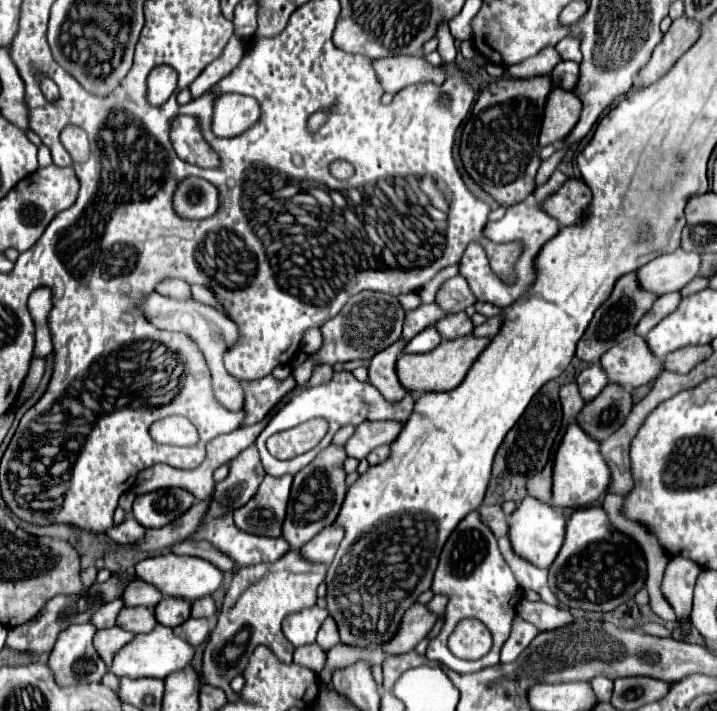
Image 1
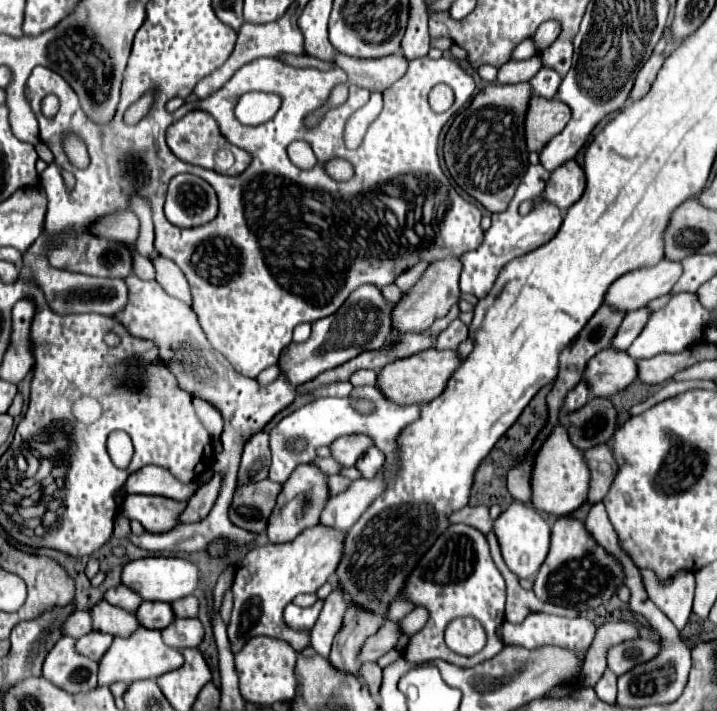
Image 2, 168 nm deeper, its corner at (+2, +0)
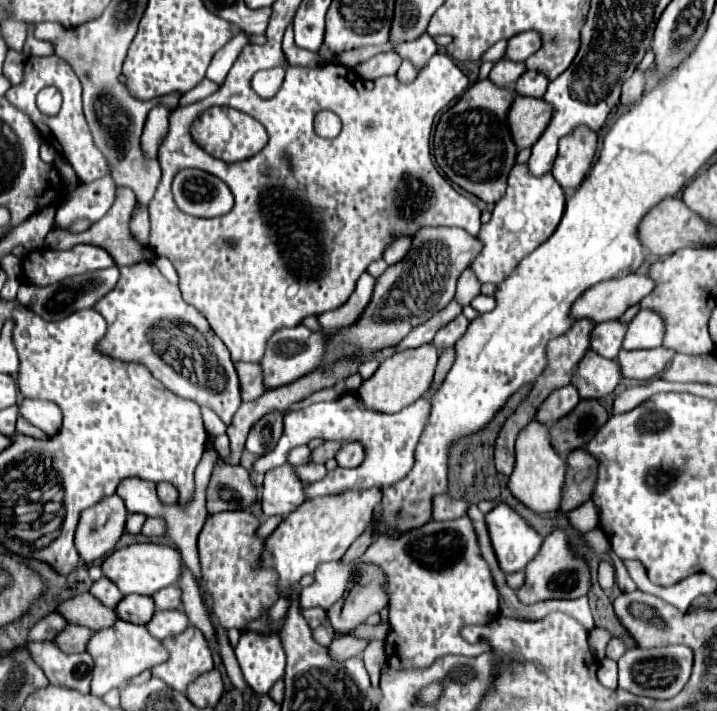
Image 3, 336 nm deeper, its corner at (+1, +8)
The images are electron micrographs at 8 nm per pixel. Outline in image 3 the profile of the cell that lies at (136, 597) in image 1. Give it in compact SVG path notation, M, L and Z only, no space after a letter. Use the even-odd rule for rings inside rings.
M100 578L98 582L94 582L90 588L90 594L94 594L94 598L98 598L104 606L110 606L110 608L114 608L124 598L116 588L116 584L110 582L108 578Z

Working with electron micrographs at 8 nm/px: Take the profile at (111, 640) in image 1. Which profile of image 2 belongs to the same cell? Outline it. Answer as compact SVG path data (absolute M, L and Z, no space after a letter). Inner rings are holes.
M95 630L95 632L89 632L77 640L77 650L79 650L79 654L83 654L87 658L99 660L109 650L111 642L113 642L111 634L101 634Z

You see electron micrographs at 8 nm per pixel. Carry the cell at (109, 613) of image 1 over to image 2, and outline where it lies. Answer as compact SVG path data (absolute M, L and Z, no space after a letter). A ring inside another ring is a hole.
M83 610L83 612L73 612L65 626L63 626L63 632L65 634L71 634L73 638L81 638L85 634L89 634L93 630L93 618L91 618L91 610Z

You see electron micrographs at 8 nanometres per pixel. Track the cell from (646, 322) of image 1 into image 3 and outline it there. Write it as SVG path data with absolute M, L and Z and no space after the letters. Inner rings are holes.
M618 320L596 324L594 332L590 332L590 350L602 354L604 358L614 360L622 348L622 336L626 332L626 324Z

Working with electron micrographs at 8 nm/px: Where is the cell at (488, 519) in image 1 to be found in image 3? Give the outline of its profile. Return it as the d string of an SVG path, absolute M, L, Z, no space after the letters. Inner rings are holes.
M438 494L432 502L432 520L454 520L464 516L468 510L468 504L464 500L456 500L448 494Z

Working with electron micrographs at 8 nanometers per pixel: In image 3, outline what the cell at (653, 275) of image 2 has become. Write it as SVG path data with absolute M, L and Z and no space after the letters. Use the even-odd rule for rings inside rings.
M628 274L624 278L600 282L574 302L574 318L588 318L594 324L620 318L630 306L640 304L654 290L654 282L646 274Z

